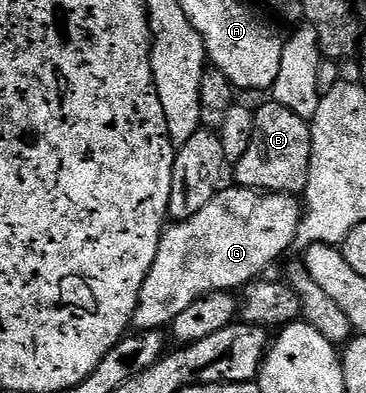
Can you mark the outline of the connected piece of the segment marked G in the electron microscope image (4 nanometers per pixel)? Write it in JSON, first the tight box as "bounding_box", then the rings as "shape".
{"bounding_box":[132,188,304,330],"shape":[[[233,188],[219,189],[208,207],[163,232],[156,263],[152,263],[152,271],[148,271],[138,296],[132,322],[135,330],[165,330],[196,299],[209,293],[241,290],[259,280],[265,274],[262,272],[297,242],[304,212],[297,196]]]}

